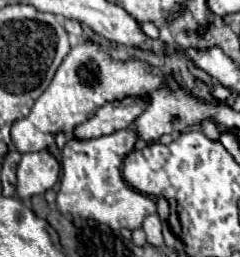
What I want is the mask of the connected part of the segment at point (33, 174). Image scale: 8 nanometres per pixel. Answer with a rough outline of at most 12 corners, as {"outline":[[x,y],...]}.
{"outline":[[49,152],[23,154],[17,198],[45,194],[59,178]]}

